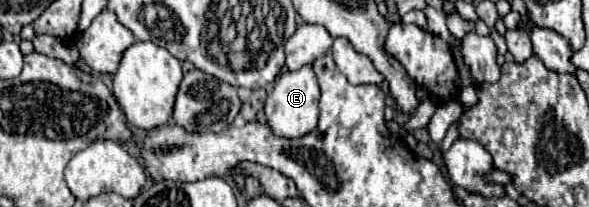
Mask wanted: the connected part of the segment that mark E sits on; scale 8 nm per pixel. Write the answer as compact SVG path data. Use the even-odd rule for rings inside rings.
M304 65L298 71L282 73L274 83L274 89L268 95L266 107L264 107L270 129L286 139L294 139L310 133L318 123L318 113L320 113L318 101L320 101L320 85L312 65Z

